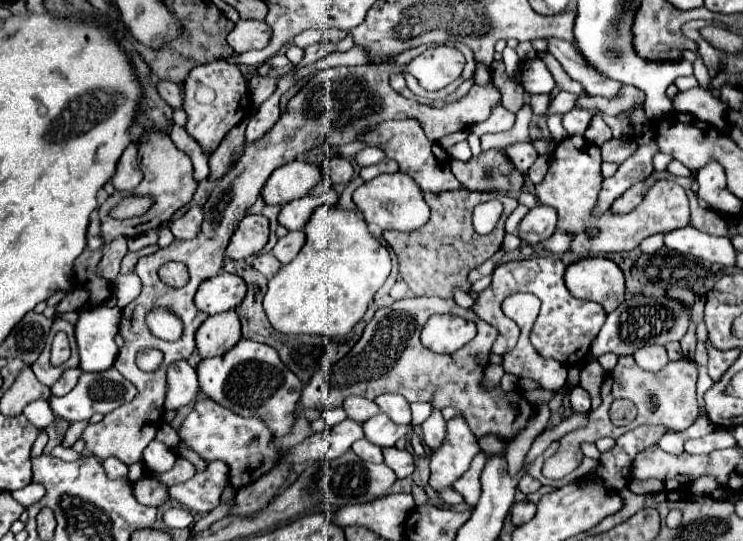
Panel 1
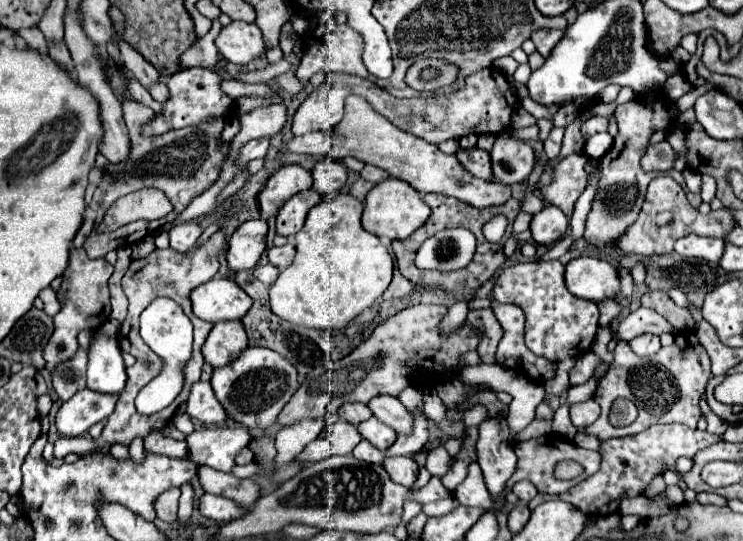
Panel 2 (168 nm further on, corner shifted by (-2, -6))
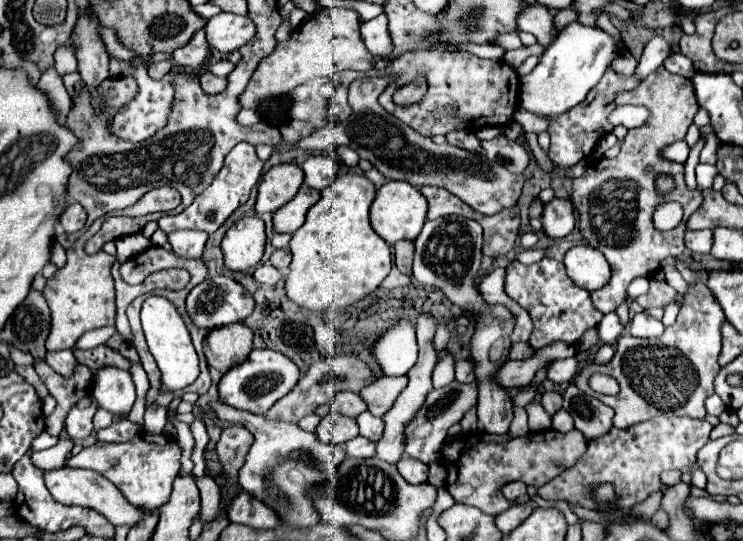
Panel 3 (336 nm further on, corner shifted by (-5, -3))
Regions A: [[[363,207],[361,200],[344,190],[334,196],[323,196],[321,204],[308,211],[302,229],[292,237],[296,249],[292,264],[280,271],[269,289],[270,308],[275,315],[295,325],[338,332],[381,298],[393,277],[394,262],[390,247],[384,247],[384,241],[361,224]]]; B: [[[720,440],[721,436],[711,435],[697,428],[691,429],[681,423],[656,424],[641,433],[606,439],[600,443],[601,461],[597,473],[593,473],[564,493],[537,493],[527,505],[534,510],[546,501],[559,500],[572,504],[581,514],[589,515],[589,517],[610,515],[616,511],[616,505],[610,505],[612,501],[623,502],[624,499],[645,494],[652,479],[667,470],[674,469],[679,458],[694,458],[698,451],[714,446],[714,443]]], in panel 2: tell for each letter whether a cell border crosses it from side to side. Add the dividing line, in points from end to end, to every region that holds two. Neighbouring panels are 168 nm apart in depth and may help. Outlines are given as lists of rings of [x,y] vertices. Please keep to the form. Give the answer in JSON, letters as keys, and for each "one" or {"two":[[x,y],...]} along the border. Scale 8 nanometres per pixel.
{"A":"one","B":"one"}

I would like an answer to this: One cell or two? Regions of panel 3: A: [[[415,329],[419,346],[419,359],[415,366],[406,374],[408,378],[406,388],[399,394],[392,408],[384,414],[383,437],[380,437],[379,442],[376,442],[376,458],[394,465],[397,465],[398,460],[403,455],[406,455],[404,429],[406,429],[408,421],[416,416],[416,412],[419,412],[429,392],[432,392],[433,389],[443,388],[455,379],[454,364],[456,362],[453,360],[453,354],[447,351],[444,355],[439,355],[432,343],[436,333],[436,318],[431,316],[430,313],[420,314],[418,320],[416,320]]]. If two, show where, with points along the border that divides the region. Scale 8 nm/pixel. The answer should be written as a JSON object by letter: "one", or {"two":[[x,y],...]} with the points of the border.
{"A":{"two":[[439,355],[431,372],[433,388]]}}

